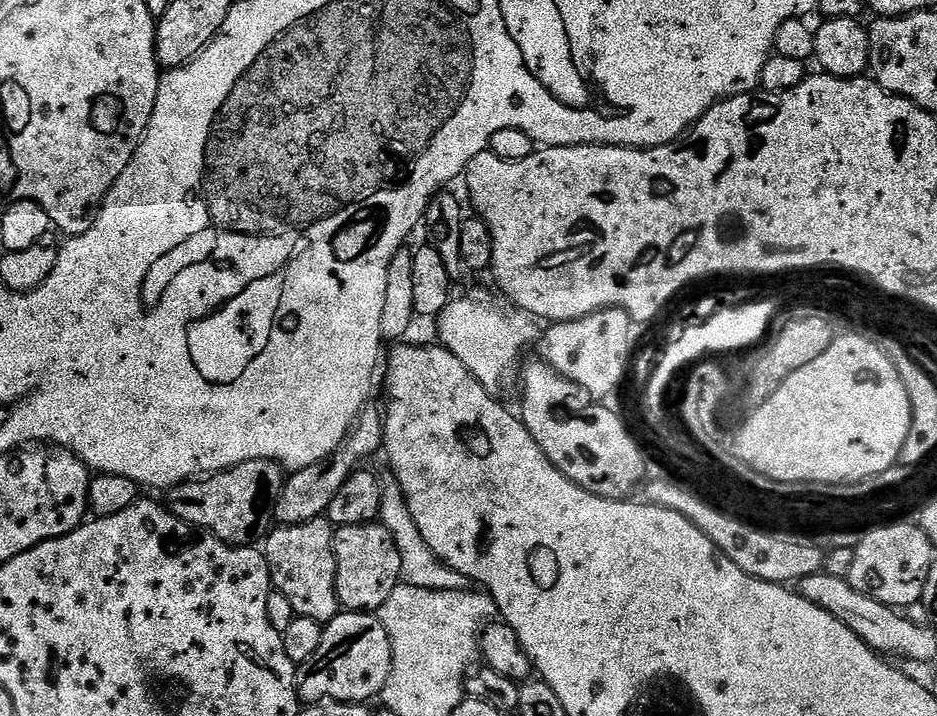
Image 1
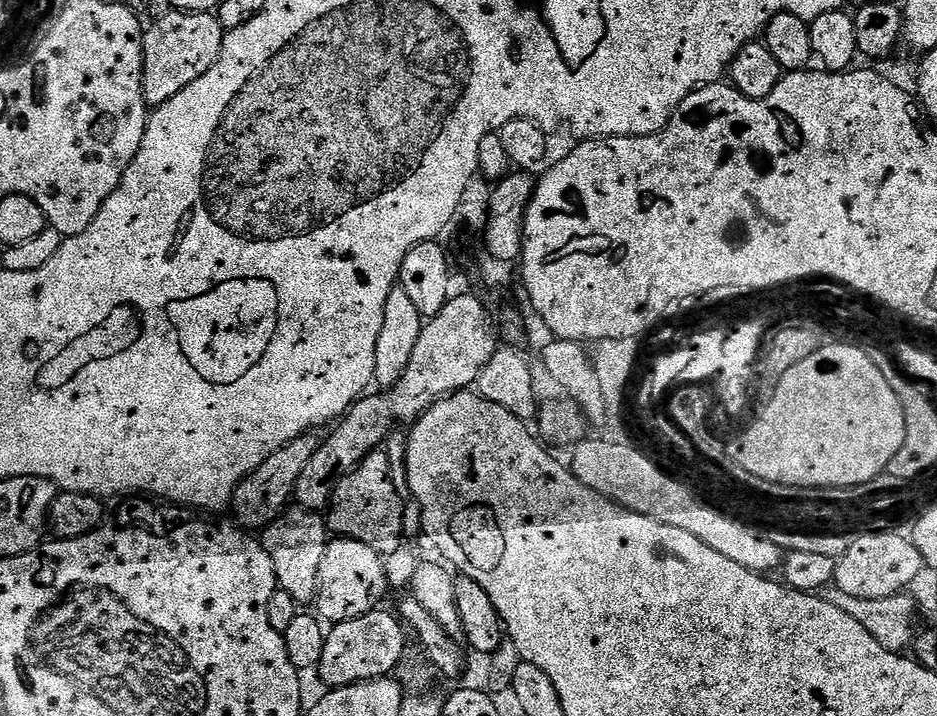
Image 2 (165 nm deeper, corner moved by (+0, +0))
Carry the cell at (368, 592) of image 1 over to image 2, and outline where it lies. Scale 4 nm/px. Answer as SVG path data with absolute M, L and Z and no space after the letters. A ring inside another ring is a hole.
M333 539L326 554L322 554L322 566L318 570L315 615L321 621L335 626L367 612L377 611L383 605L380 603L388 592L388 572L384 569L384 560L385 557L381 553L370 550L370 546L362 542Z

